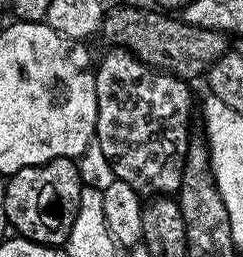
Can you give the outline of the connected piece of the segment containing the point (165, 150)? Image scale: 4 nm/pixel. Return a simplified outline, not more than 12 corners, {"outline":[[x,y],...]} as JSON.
{"outline":[[124,46],[96,65],[96,130],[115,179],[176,195],[188,81]]}

